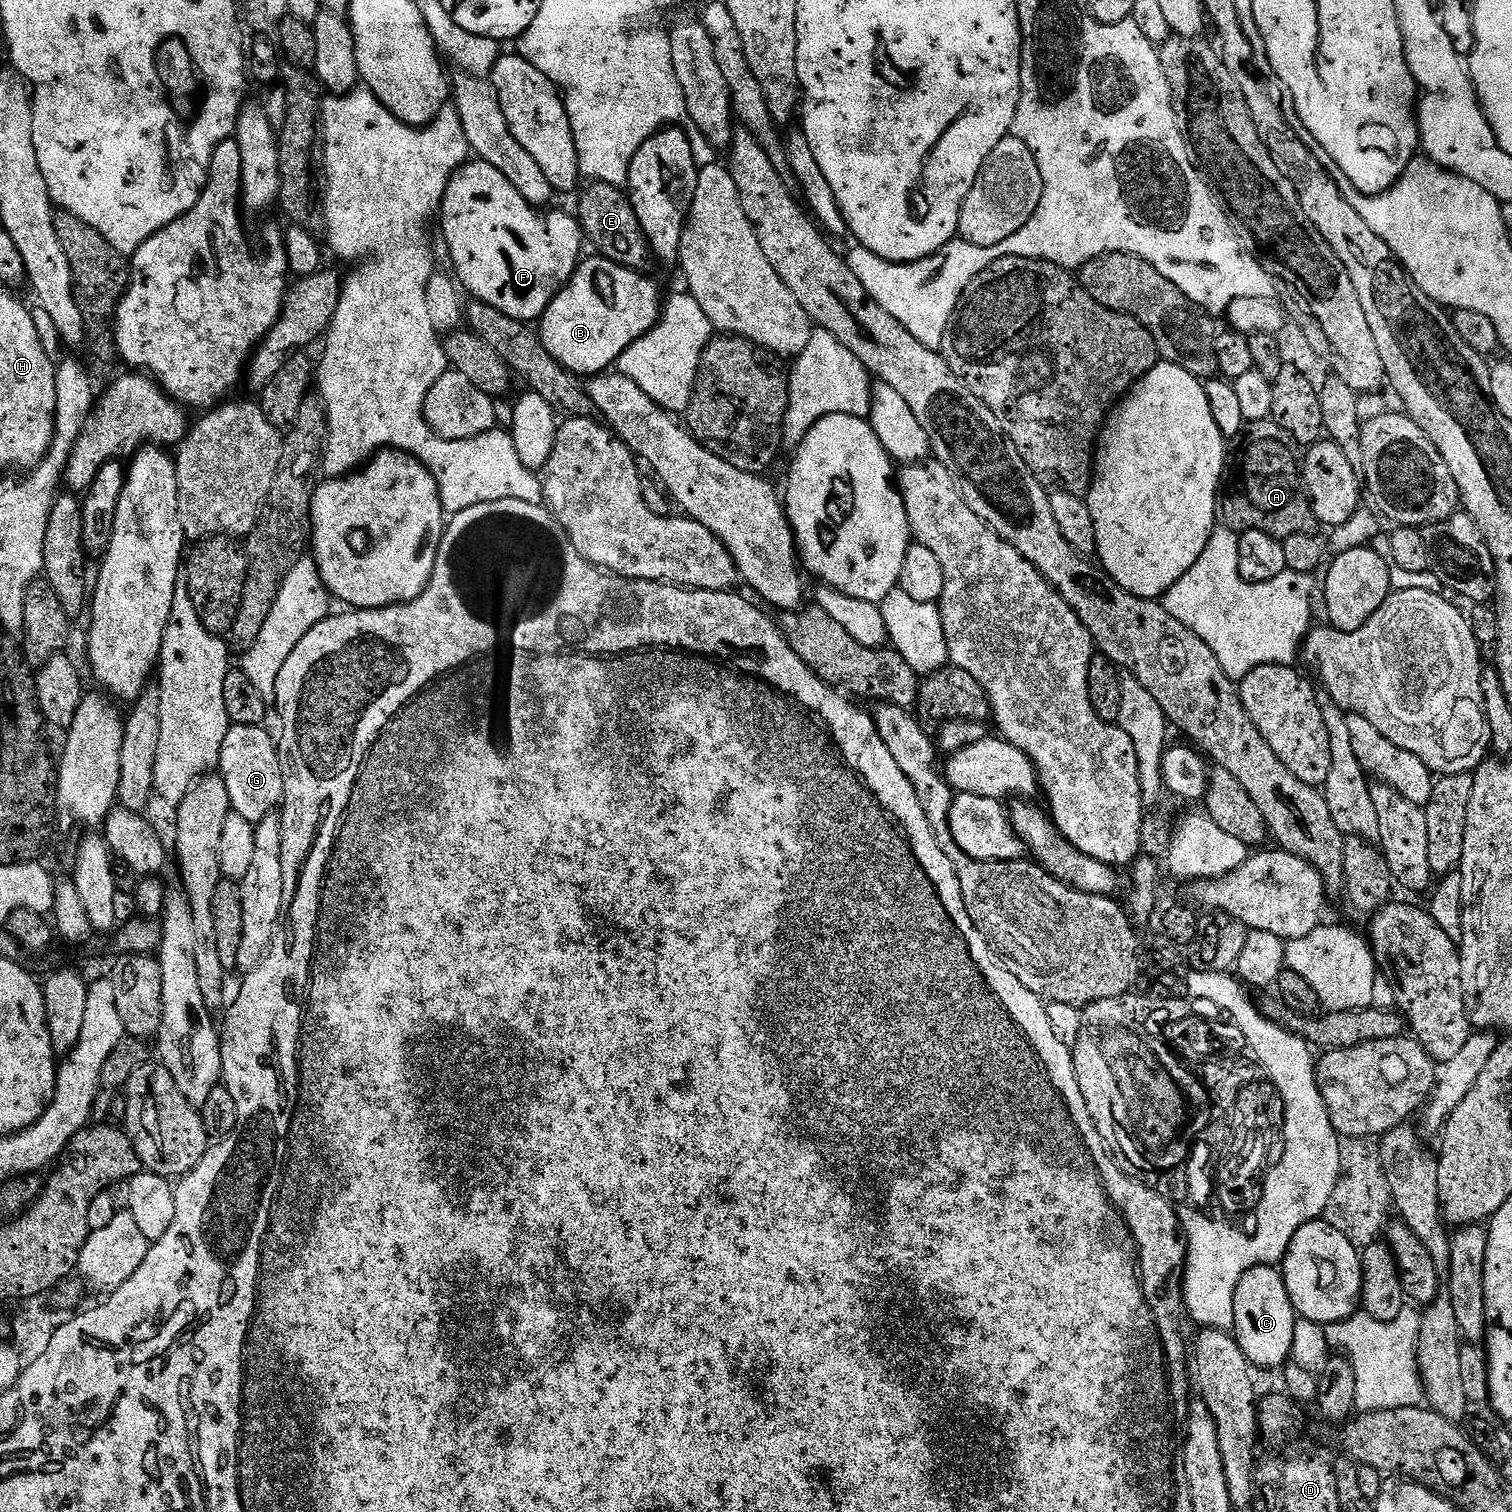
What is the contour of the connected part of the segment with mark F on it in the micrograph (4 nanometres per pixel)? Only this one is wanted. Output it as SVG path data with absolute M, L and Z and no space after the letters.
M477 159L476 164L472 163L465 163L453 176L442 205L444 232L448 235L448 248L456 263L455 275L477 301L502 310L502 314L510 314L510 318L539 321L556 295L568 287L582 263L586 245L584 229L575 215L536 216L537 209L515 188L506 174L481 159Z

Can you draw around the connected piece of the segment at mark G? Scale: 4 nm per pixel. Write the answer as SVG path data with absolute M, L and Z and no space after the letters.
M232 724L226 734L226 742L222 742L222 754L218 765L219 775L228 781L232 811L242 814L242 818L255 825L261 824L267 816L273 815L284 802L286 768L283 763L280 765L280 752L276 749L276 740L266 729L267 727L259 724L254 726Z

